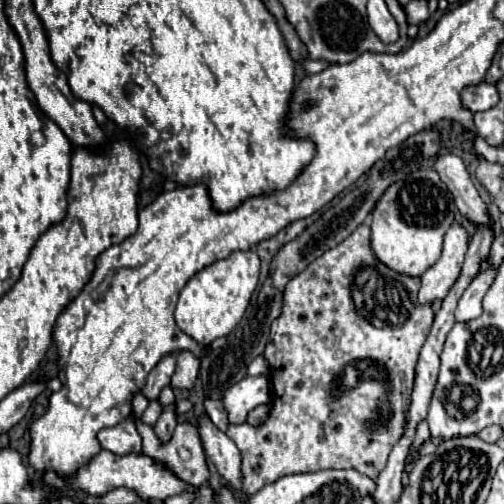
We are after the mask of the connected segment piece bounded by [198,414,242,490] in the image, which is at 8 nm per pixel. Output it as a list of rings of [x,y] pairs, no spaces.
[[[202,414],[198,418],[198,432],[200,432],[206,456],[214,462],[214,466],[222,474],[222,478],[232,488],[238,490],[242,486],[238,446],[224,432],[220,432],[206,414]]]

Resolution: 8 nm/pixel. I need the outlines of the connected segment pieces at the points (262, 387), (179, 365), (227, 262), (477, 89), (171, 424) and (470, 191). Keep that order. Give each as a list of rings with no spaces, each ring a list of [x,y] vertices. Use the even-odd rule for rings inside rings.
[[[246,376],[238,384],[230,386],[230,390],[226,390],[226,398],[222,398],[230,424],[242,424],[252,408],[268,402],[270,402],[268,376]]]
[[[184,350],[176,356],[176,372],[172,376],[172,388],[192,388],[198,376],[200,358],[196,358],[192,352]]]
[[[254,250],[232,252],[228,258],[206,266],[204,270],[194,274],[180,292],[174,312],[176,326],[202,346],[208,346],[220,336],[228,336],[234,330],[234,326],[242,320],[250,304],[252,292],[258,284],[258,274],[260,260]]]
[[[480,82],[476,86],[466,86],[460,94],[462,98],[462,106],[466,110],[470,110],[472,114],[476,112],[484,112],[484,110],[490,110],[492,106],[498,104],[498,90],[494,84],[488,84],[488,82]]]
[[[166,406],[164,412],[162,412],[162,416],[158,418],[158,422],[154,426],[154,432],[160,438],[160,442],[166,444],[172,438],[174,428],[176,428],[176,412],[174,412],[174,406]]]
[[[454,154],[436,156],[434,170],[452,192],[454,204],[460,214],[474,226],[486,226],[486,218],[490,218],[488,204],[482,200],[476,186],[472,184],[464,162]]]

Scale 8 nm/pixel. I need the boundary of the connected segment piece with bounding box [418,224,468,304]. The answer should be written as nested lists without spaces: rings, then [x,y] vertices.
[[[454,224],[454,228],[446,232],[440,260],[420,276],[420,292],[418,292],[420,304],[432,304],[436,300],[442,300],[450,292],[462,270],[466,248],[468,248],[468,232],[462,226]]]

